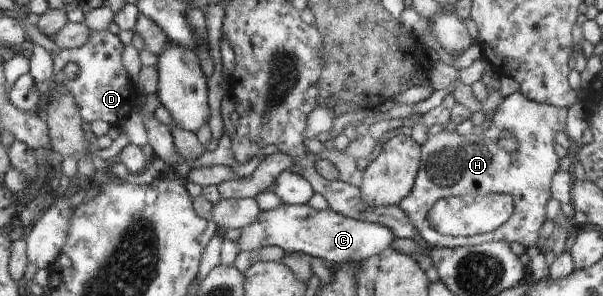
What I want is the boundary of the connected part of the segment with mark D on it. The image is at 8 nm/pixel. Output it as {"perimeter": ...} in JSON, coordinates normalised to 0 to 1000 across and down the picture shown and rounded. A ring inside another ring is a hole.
{"perimeter":[[[179,95],[169,105],[151,105],[148,128],[131,162],[96,162],[96,206],[90,236],[86,294],[103,284],[111,294],[111,311],[124,334],[131,385],[143,416],[153,409],[177,409],[184,426],[206,412],[231,348],[232,318],[212,264],[212,247],[202,216],[202,152],[192,115]],[[113,213],[126,213],[133,226],[133,250],[124,264],[113,264],[106,250],[106,226]]]}

